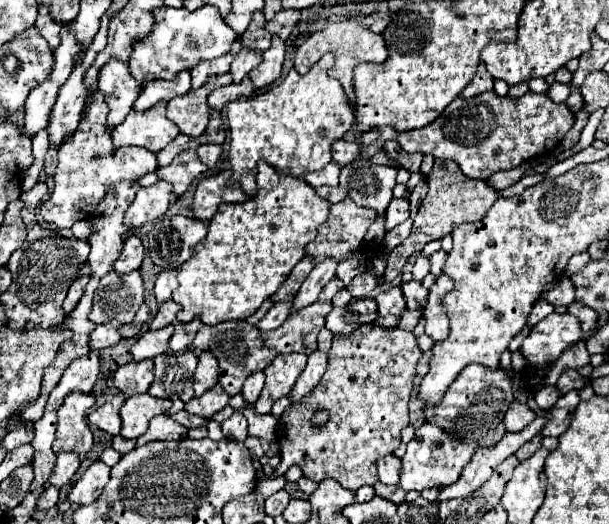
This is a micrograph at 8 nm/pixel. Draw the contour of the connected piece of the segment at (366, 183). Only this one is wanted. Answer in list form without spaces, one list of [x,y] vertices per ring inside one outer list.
[[[354,161],[340,173],[340,185],[346,185],[348,197],[360,205],[376,209],[378,215],[386,213],[396,185],[396,167],[374,165],[372,161]]]

